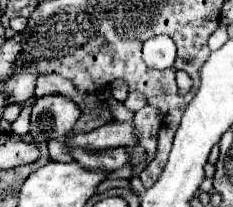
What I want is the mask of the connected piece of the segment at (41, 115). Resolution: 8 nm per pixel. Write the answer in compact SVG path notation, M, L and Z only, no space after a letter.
M57 96L39 98L31 112L29 136L33 142L61 140L65 138L65 134L73 130L79 116L81 116L79 106L67 98Z

